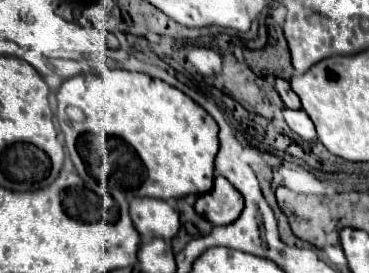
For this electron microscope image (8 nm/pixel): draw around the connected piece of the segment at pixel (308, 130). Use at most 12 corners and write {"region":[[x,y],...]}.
{"region":[[285,108],[289,128],[303,140],[317,138],[315,126],[305,110]]}

